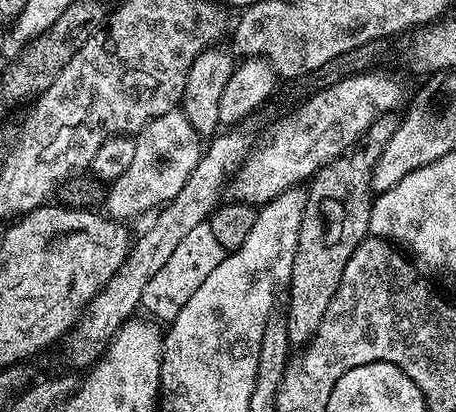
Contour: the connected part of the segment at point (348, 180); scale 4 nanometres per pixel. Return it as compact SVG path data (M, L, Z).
M396 114L381 115L367 129L364 139L356 149L332 159L327 165L319 168L307 187L305 208L303 209L303 225L299 225L299 241L297 256L291 265L291 277L287 294L289 294L289 315L285 319L287 337L294 348L304 348L311 342L319 329L319 321L323 321L323 313L327 313L327 305L331 305L331 297L335 297L335 289L339 289L339 281L343 281L343 269L347 269L347 261L351 261L351 253L369 235L371 209L375 198L372 188L373 166L392 134L397 129L399 119Z

